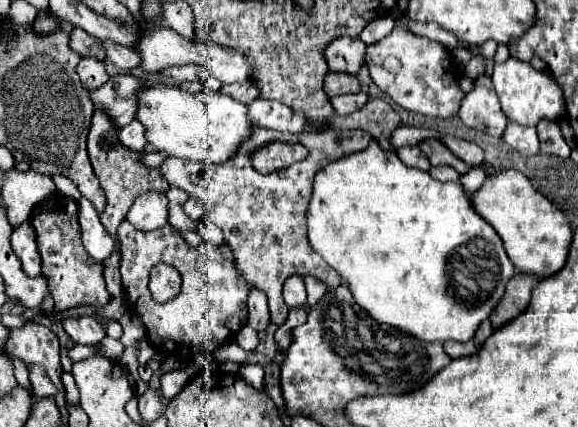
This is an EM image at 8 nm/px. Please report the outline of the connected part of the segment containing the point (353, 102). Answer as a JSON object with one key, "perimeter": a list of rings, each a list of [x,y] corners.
{"perimeter":[[[364,92],[358,94],[344,94],[344,96],[336,96],[332,98],[332,106],[336,114],[350,114],[360,110],[364,104],[368,102],[368,96]]]}

